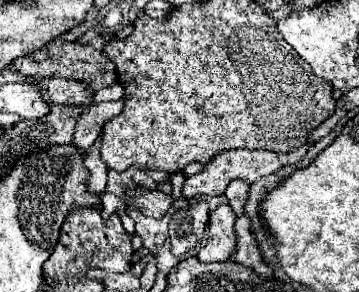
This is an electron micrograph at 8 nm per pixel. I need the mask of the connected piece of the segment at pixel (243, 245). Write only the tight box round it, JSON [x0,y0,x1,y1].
[232,216,272,276]

